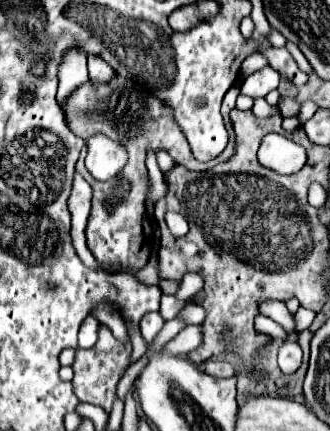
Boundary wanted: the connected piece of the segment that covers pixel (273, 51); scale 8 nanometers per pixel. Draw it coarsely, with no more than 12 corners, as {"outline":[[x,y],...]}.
{"outline":[[269,48],[271,68],[299,86],[307,82],[307,74],[287,52],[287,48]]}

